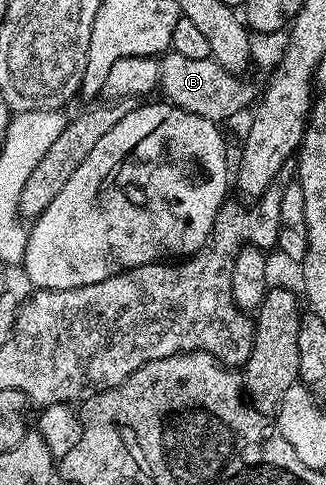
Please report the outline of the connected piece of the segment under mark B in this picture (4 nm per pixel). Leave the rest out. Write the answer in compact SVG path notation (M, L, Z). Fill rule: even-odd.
M170 51L160 61L158 89L166 96L163 98L177 109L215 123L223 123L229 117L236 116L245 105L255 104L256 89L254 93L253 83L242 79L239 74L229 73L212 59L188 59L185 55Z

